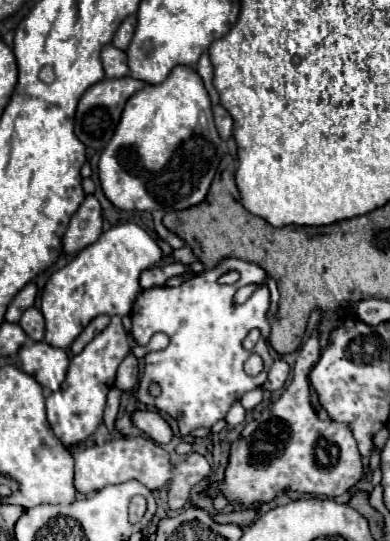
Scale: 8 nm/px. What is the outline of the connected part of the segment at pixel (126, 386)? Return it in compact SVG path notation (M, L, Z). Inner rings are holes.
M130 353L118 367L116 373L116 383L114 387L120 389L122 393L132 393L138 383L138 359Z

